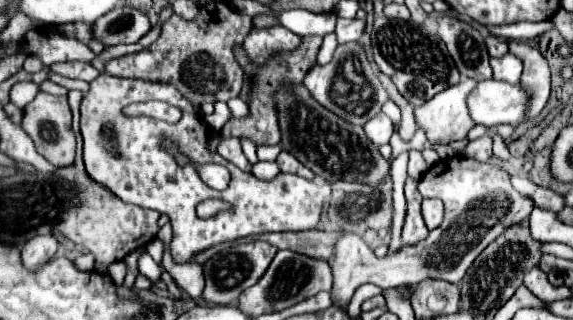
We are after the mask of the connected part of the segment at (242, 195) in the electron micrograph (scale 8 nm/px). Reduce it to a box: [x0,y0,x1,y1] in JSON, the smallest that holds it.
[80,74,330,264]

